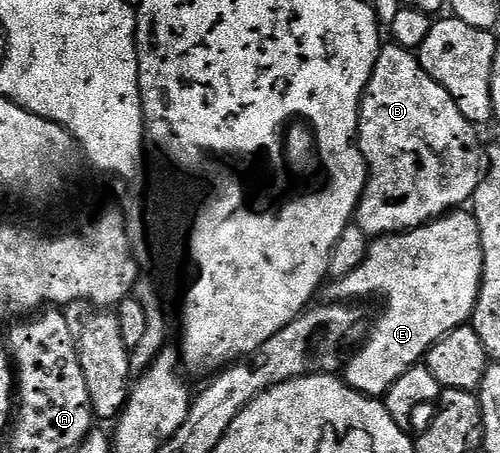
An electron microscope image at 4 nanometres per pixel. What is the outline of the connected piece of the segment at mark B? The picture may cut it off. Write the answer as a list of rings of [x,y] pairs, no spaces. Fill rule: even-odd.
[[[397,44],[383,45],[358,109],[358,147],[368,173],[362,198],[354,207],[353,225],[375,239],[414,230],[465,207],[473,199],[484,173],[484,146],[482,150],[482,142],[474,130],[477,130],[475,123],[462,115],[460,108],[456,108],[456,100],[452,100],[450,93],[424,72],[411,51]]]

